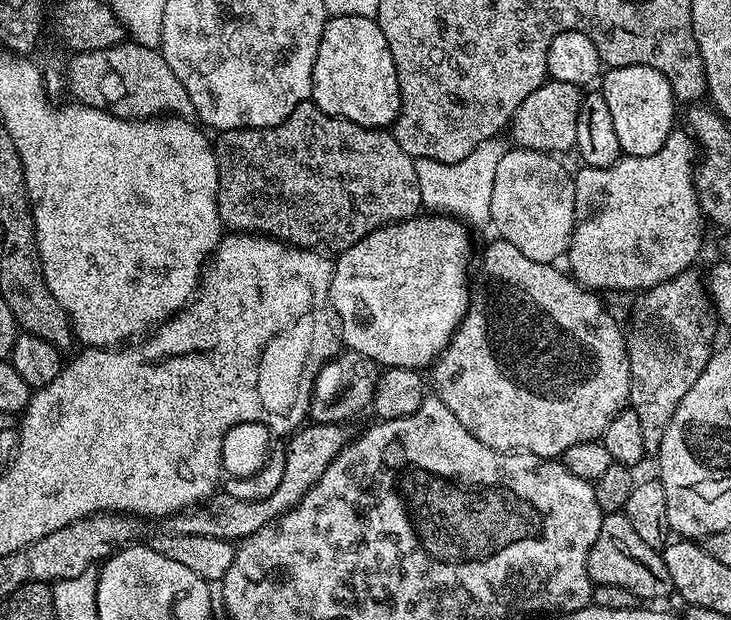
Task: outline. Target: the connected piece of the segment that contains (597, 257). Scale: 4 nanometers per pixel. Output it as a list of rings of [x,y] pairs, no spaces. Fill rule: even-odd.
[[[674,130],[658,154],[624,156],[605,168],[581,167],[581,172],[574,176],[576,228],[566,253],[566,268],[572,279],[589,290],[609,288],[612,292],[640,294],[693,267],[700,252],[702,221],[696,197],[697,163],[698,145],[695,139],[687,131]]]

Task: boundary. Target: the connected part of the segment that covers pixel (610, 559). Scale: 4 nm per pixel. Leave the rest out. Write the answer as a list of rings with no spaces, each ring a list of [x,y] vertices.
[[[623,511],[605,515],[598,538],[594,538],[594,546],[590,546],[588,573],[593,585],[622,586],[633,592],[640,602],[664,600],[674,592],[670,570],[666,570],[663,555],[638,536],[638,531],[634,530]]]

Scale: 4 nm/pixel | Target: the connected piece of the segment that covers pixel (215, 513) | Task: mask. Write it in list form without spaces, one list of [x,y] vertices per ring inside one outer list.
[[[309,423],[291,433],[289,444],[286,444],[286,471],[282,474],[282,482],[274,490],[274,494],[262,498],[258,502],[242,502],[242,498],[234,498],[229,492],[217,491],[207,502],[181,512],[170,520],[170,530],[174,534],[198,534],[219,540],[239,542],[262,530],[262,526],[275,524],[281,516],[298,502],[322,478],[326,466],[330,466],[337,454],[349,443],[350,436],[344,433],[344,424]]]

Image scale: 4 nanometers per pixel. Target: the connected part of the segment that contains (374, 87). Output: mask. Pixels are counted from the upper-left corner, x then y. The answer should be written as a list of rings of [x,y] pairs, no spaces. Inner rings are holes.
[[[332,16],[324,26],[322,42],[318,46],[318,58],[314,62],[311,103],[326,114],[354,122],[358,126],[388,130],[400,117],[400,87],[394,58],[386,38],[371,16]]]

